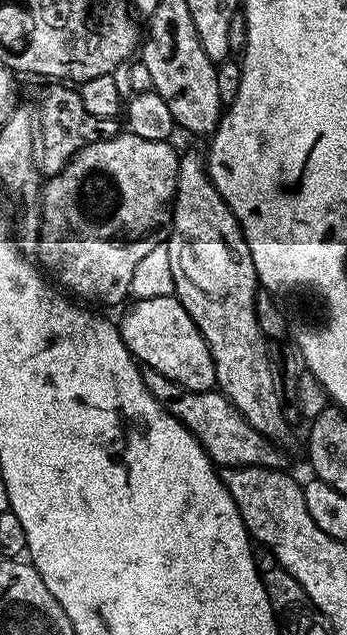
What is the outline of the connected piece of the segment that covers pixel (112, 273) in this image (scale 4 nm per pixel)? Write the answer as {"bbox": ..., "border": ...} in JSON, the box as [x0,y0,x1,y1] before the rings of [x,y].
{"bbox":[36,130,180,304],"border":[[[122,130],[119,136],[110,134],[107,135],[105,140],[97,140],[88,146],[84,146],[84,150],[80,150],[76,153],[59,172],[53,173],[53,175],[43,183],[42,229],[40,230],[36,256],[37,259],[42,259],[43,265],[41,264],[41,267],[45,269],[71,297],[77,298],[82,302],[95,300],[98,304],[118,304],[122,299],[127,299],[127,297],[130,296],[132,270],[136,270],[136,266],[140,266],[140,262],[143,258],[145,258],[157,244],[163,243],[163,241],[167,239],[170,231],[170,223],[174,221],[174,195],[176,194],[176,186],[178,185],[178,162],[180,152],[179,149],[174,149],[172,145],[173,143],[171,143],[170,140],[140,138],[136,134],[132,134],[129,130]]]}

